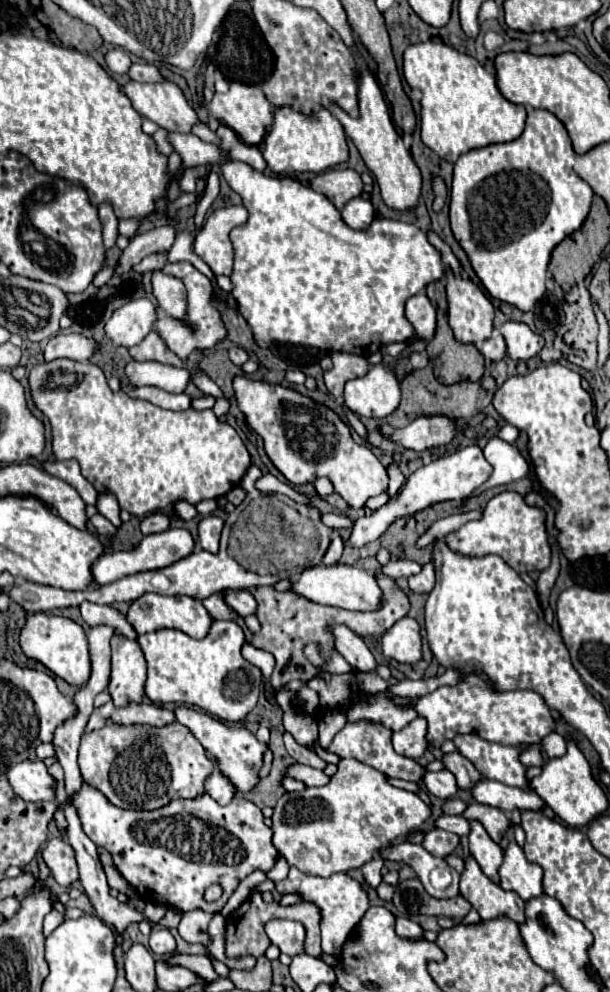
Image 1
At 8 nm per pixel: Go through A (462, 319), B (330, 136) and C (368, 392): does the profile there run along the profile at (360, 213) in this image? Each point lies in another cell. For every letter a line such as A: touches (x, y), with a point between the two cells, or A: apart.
A: apart
B: apart
C: apart

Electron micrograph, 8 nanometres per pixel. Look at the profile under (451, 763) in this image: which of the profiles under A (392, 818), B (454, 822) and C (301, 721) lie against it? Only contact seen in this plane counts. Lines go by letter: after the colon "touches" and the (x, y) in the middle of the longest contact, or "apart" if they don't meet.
A: apart
B: apart
C: apart

